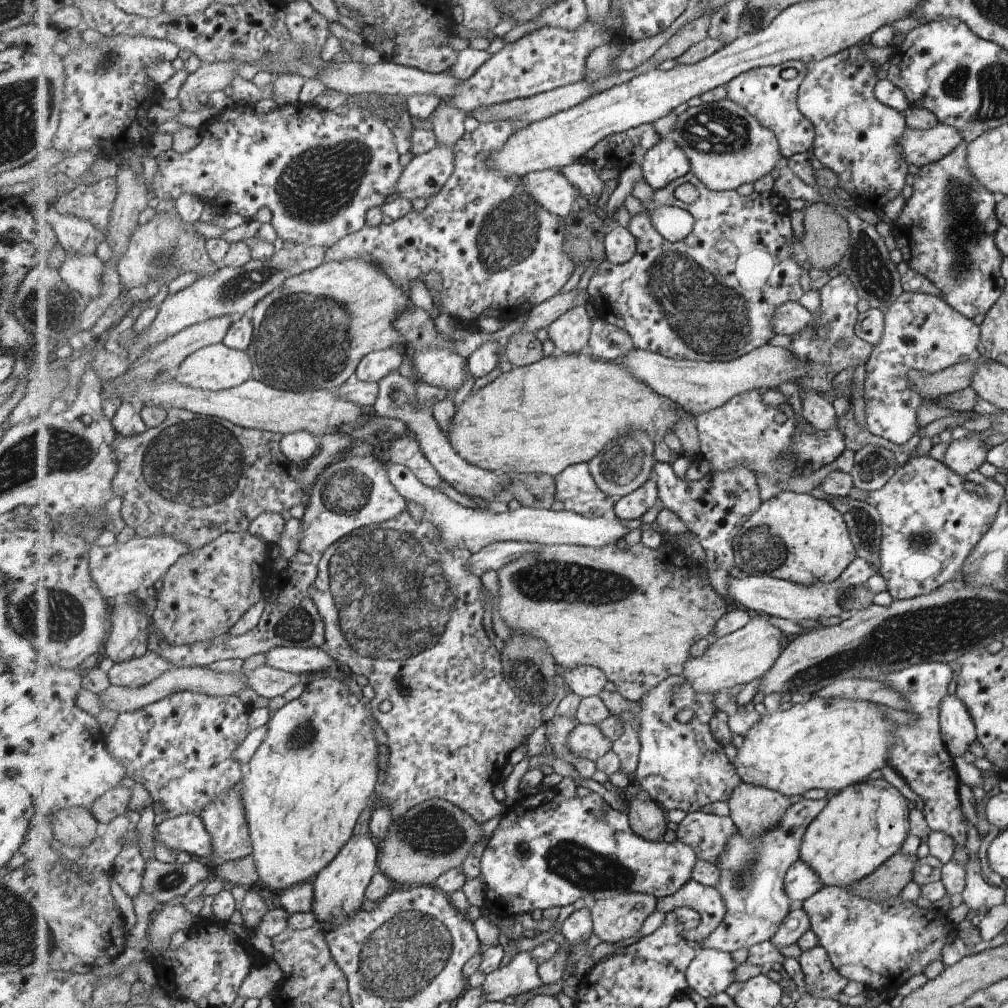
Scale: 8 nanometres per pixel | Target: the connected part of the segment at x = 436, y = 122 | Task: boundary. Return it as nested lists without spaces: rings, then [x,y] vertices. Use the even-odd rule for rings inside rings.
[[[439,104],[431,118],[438,144],[455,146],[457,141],[465,134],[463,122],[465,122],[467,116],[465,110],[459,110],[451,104]]]

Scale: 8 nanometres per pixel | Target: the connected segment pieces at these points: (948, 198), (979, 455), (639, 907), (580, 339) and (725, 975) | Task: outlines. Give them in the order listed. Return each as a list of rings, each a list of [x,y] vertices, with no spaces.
[[[963,140],[943,158],[918,167],[918,172],[915,174],[914,181],[911,185],[912,193],[910,197],[905,200],[900,212],[896,215],[896,219],[890,224],[890,235],[893,236],[895,250],[899,251],[901,260],[906,263],[908,268],[911,268],[915,274],[921,275],[923,278],[929,280],[929,282],[939,290],[941,300],[946,301],[953,309],[960,312],[961,316],[966,316],[971,319],[977,314],[985,314],[989,308],[996,303],[996,300],[999,299],[1004,292],[1004,283],[1006,281],[1004,280],[1003,274],[1000,272],[1004,256],[1000,252],[1000,249],[997,248],[995,242],[996,230],[997,227],[1000,226],[1000,222],[996,216],[996,203],[993,200],[993,194],[969,172],[968,162],[966,160],[967,156],[968,144]]]
[[[974,433],[951,441],[944,453],[943,464],[947,465],[957,476],[975,471],[985,461],[987,454],[983,433]]]
[[[631,891],[599,899],[592,903],[594,934],[609,944],[637,937],[659,903],[656,896]]]
[[[577,306],[555,320],[547,328],[547,336],[556,352],[578,354],[589,347],[593,323],[587,307]]]
[[[699,947],[687,971],[688,983],[705,998],[720,995],[737,982],[735,970],[738,966],[731,952]]]

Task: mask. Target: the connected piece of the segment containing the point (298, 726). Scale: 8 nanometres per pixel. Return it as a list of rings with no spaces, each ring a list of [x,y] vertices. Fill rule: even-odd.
[[[328,674],[314,677],[297,700],[287,703],[272,715],[267,734],[249,760],[240,785],[249,816],[253,852],[261,882],[275,890],[285,891],[305,881],[312,881],[355,834],[357,820],[367,808],[369,796],[378,793],[379,742],[369,720],[367,700],[350,692],[342,680]]]

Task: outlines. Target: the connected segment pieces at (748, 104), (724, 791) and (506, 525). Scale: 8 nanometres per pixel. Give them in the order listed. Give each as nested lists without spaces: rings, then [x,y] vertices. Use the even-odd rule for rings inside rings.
[[[789,60],[789,62],[779,65],[747,71],[726,86],[729,91],[729,99],[745,106],[765,128],[771,128],[776,133],[777,140],[781,144],[781,152],[786,158],[791,158],[797,152],[807,152],[809,148],[814,148],[816,128],[805,118],[804,112],[801,112],[798,104],[801,84],[804,83],[805,76],[807,76],[807,63]],[[785,68],[795,68],[798,75],[791,80],[783,78]]]
[[[673,675],[665,678],[639,703],[641,711],[637,714],[637,718],[640,723],[639,734],[642,749],[635,781],[667,811],[677,810],[677,808],[686,813],[703,811],[703,808],[708,807],[709,804],[731,799],[733,792],[742,782],[736,765],[725,756],[725,746],[715,739],[709,728],[709,722],[713,714],[717,712],[713,704],[716,695],[717,692],[697,692],[693,684],[685,680],[685,676]],[[685,708],[691,709],[694,713],[691,722],[683,723],[677,720],[677,716]]]
[[[388,462],[386,468],[389,472],[389,480],[399,494],[422,506],[425,512],[424,518],[431,520],[440,530],[443,543],[447,548],[460,548],[465,546],[471,552],[479,552],[492,542],[517,540],[519,542],[535,542],[543,545],[585,545],[609,546],[619,540],[623,540],[630,530],[621,524],[619,519],[611,514],[603,517],[587,518],[582,514],[562,510],[555,512],[550,509],[538,509],[535,507],[519,507],[516,510],[508,510],[504,513],[483,510],[483,508],[468,508],[454,502],[439,492],[437,488],[427,486],[410,468],[403,464]]]

